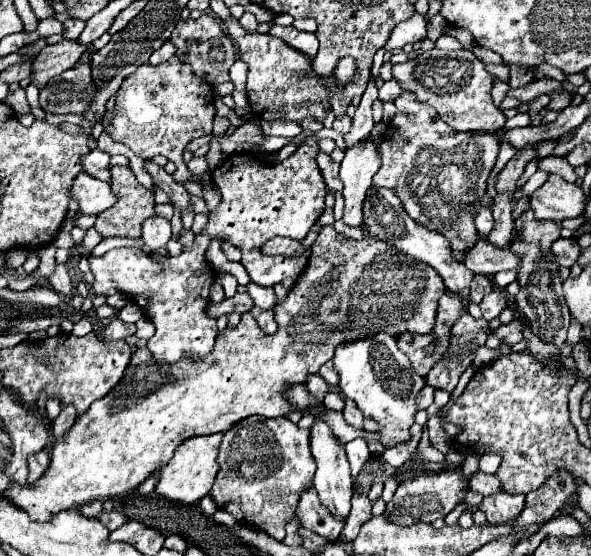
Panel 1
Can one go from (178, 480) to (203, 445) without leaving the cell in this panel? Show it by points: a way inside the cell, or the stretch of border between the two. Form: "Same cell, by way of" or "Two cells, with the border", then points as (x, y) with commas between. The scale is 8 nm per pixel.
Same cell, by way of (186, 463)

